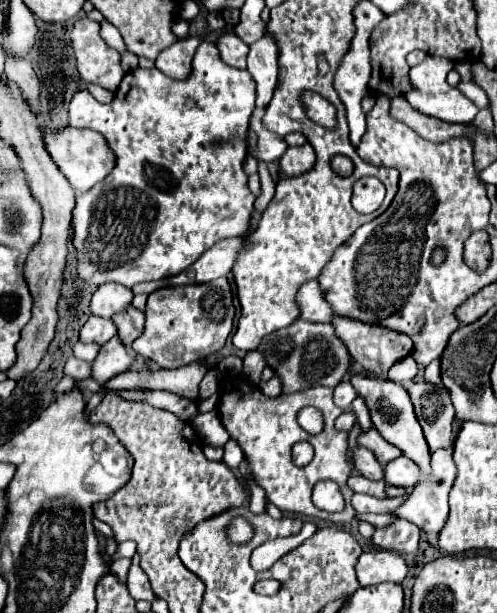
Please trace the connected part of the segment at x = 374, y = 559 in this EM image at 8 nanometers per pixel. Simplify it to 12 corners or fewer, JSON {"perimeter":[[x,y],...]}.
{"perimeter":[[364,551],[356,563],[362,587],[402,583],[408,565],[392,551]]}

